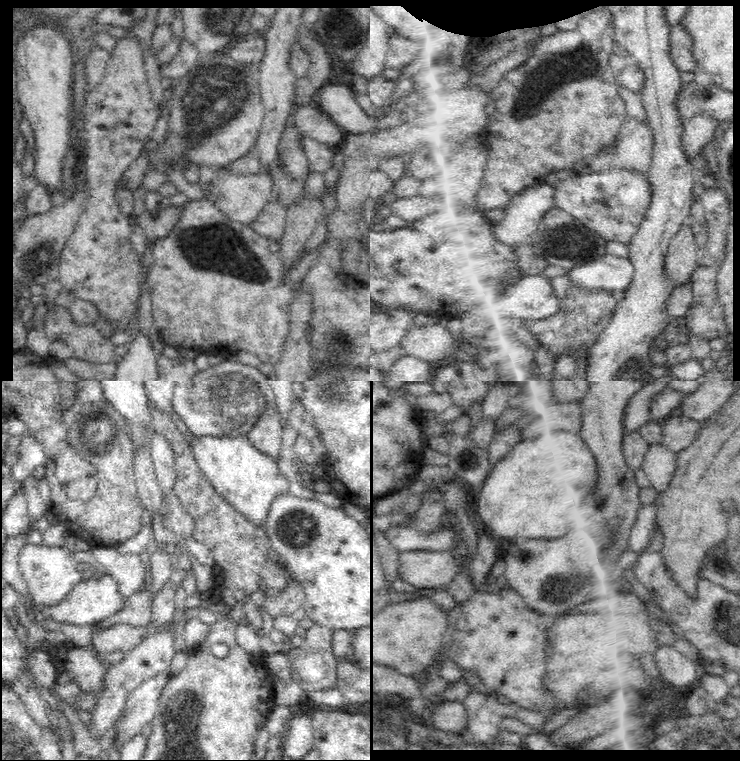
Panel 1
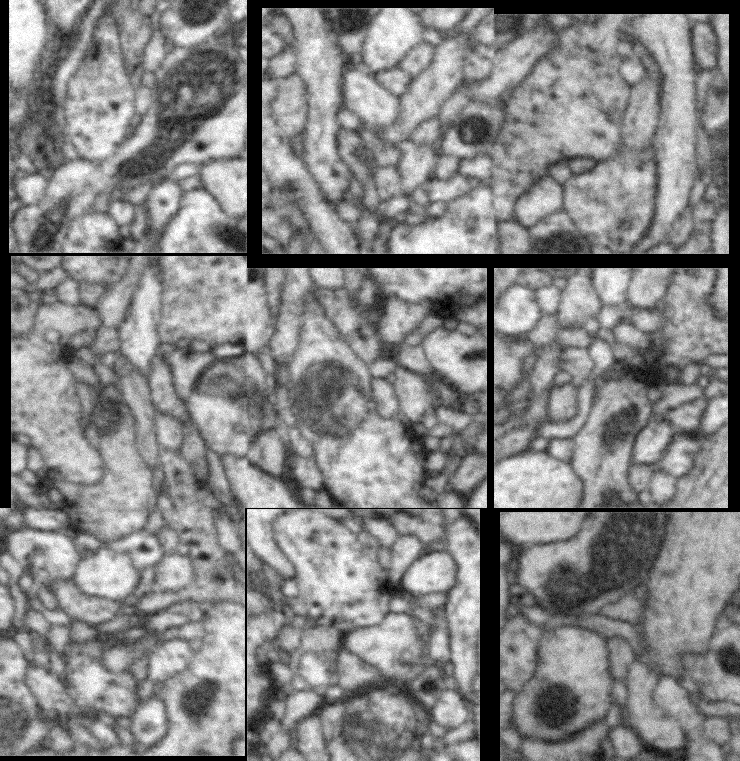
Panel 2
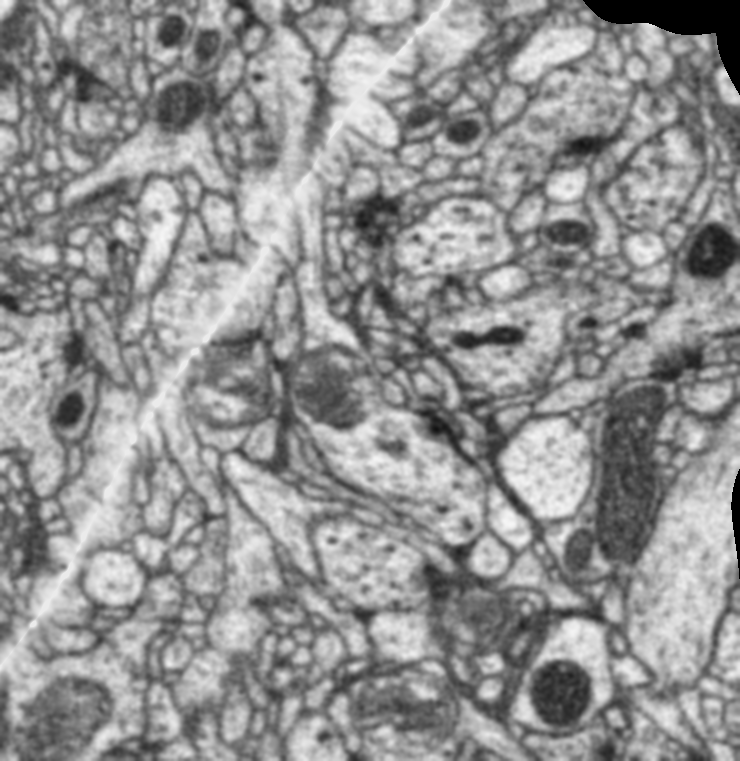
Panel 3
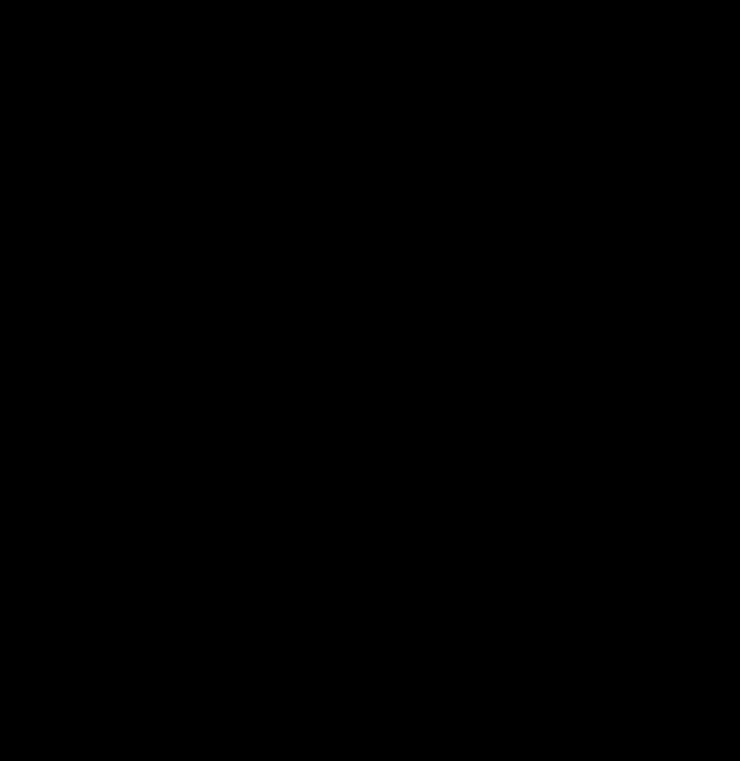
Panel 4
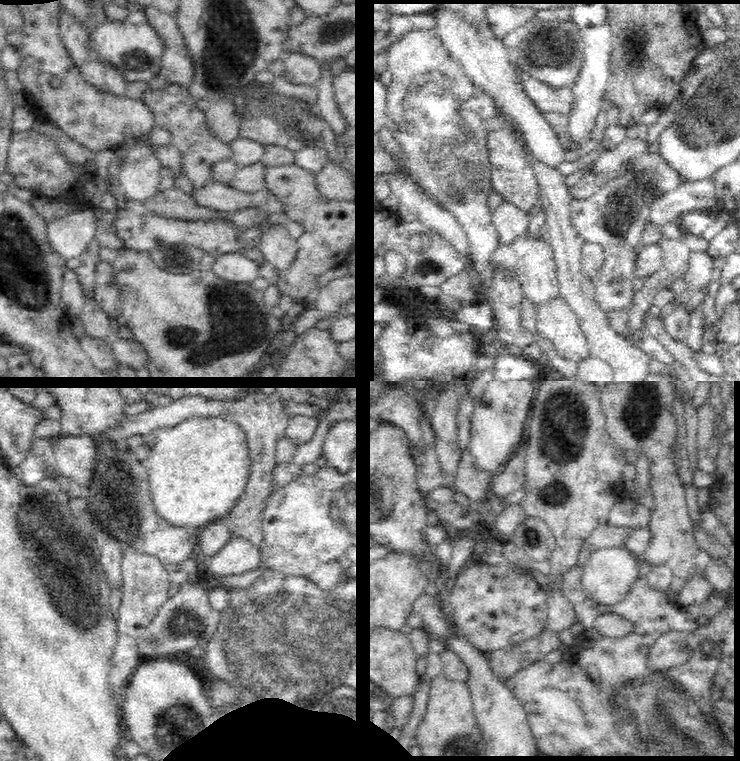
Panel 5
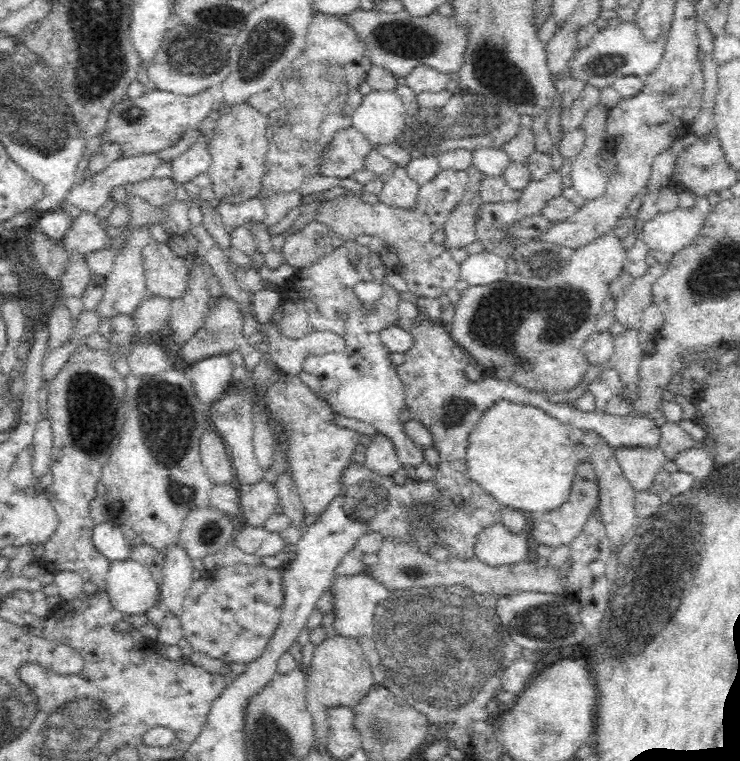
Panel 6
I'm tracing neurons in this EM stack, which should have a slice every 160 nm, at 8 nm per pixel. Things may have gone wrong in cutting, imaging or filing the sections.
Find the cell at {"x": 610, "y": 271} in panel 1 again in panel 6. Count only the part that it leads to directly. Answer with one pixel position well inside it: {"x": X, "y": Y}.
{"x": 671, "y": 232}

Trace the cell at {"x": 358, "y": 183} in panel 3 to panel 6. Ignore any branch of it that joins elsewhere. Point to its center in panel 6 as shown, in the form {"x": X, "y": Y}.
{"x": 400, "y": 192}

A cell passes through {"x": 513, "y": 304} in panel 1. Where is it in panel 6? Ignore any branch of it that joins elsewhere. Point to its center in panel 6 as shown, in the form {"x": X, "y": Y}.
{"x": 481, "y": 268}

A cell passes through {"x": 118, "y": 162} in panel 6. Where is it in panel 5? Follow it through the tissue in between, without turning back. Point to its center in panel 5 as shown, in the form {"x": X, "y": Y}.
{"x": 697, "y": 197}

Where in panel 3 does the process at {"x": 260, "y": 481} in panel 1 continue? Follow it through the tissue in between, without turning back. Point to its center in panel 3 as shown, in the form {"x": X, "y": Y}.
{"x": 278, "y": 504}

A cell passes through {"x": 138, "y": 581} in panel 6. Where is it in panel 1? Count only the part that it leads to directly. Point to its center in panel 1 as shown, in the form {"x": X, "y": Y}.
{"x": 93, "y": 600}

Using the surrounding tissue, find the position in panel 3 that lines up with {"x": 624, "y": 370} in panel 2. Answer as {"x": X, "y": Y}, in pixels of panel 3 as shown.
{"x": 647, "y": 345}

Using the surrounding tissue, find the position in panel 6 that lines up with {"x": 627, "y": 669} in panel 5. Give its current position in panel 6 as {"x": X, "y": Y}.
{"x": 105, "y": 675}

